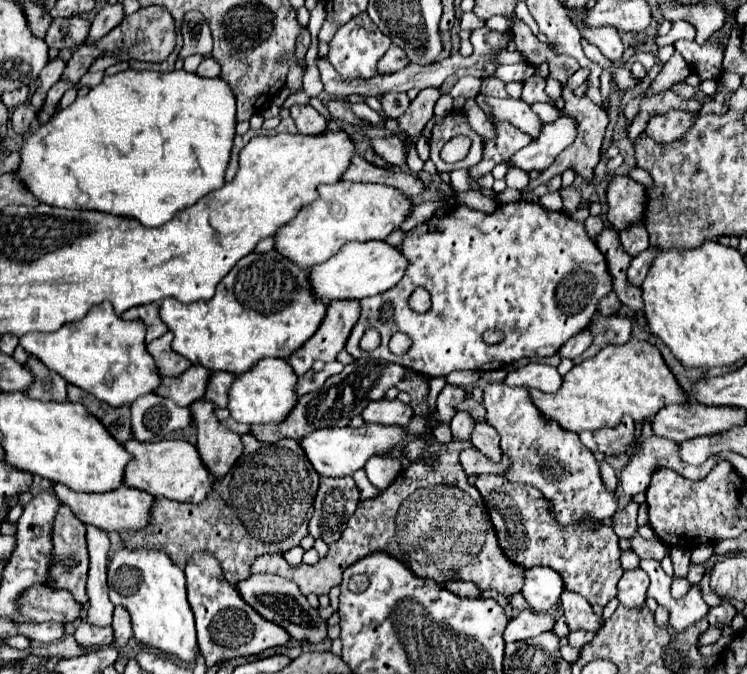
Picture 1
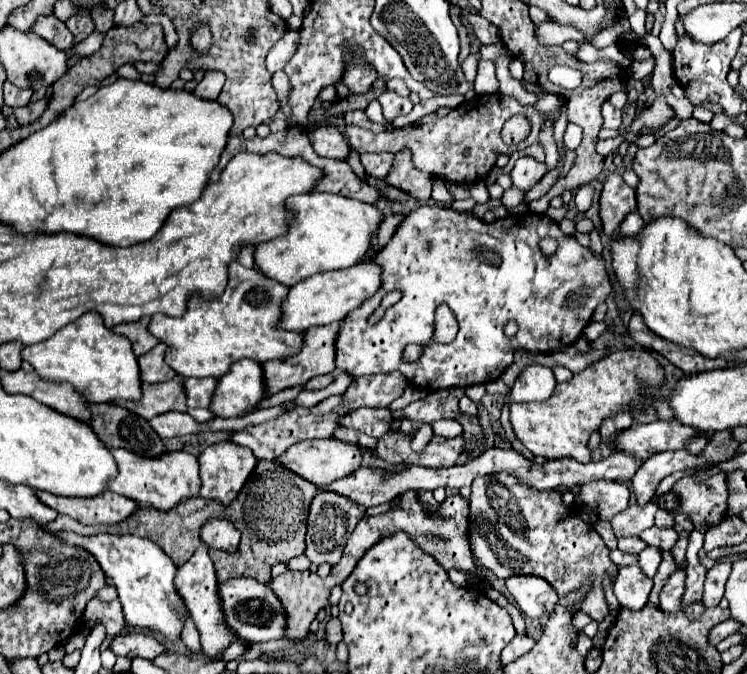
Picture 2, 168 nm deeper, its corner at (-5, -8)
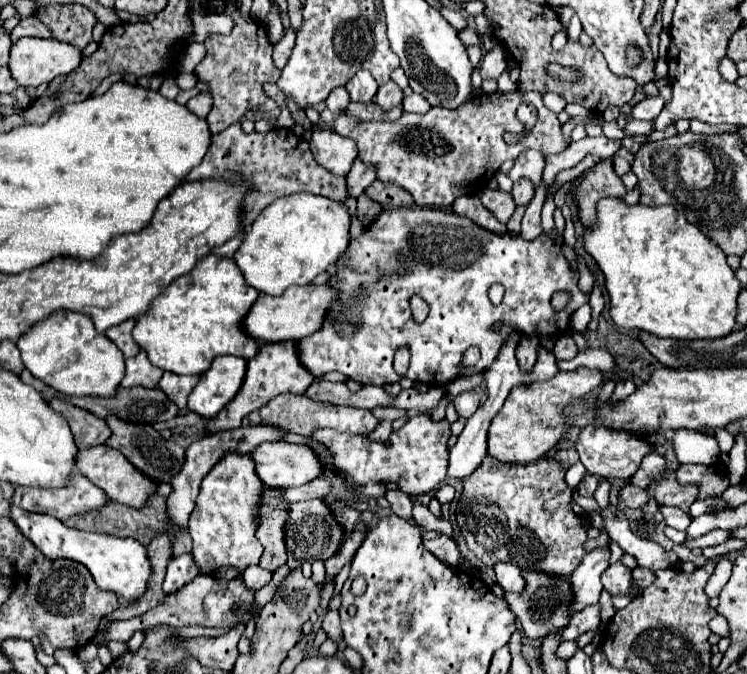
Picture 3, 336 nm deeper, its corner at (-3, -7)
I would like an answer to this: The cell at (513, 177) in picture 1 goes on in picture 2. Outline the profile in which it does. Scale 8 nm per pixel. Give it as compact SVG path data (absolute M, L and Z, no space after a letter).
M509 188L509 190L505 190L505 194L503 194L503 206L517 206L517 204L521 204L523 202L523 198L525 198L525 192L521 192L519 188Z

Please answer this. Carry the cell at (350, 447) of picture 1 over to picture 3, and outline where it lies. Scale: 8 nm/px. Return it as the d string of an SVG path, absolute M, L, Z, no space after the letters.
M267 441L249 455L255 461L257 477L271 489L299 487L323 473L321 461L305 445Z

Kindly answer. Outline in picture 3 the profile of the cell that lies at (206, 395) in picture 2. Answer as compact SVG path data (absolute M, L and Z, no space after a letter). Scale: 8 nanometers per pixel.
M163 373L159 381L159 389L175 403L179 411L185 409L187 405L187 395L193 391L193 387L199 383L199 377L187 377L187 375L177 375L177 373Z

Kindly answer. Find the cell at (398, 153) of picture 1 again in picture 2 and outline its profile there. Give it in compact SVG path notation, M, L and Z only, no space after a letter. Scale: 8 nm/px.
M361 154L361 164L367 174L375 178L385 178L391 164L393 164L393 154Z

